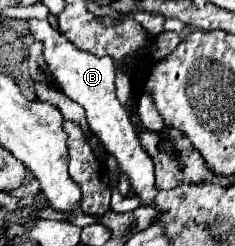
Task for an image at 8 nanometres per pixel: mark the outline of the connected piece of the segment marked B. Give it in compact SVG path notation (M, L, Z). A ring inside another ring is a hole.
M27 19L27 25L29 25L33 39L43 45L43 49L41 49L43 59L45 59L51 75L63 89L63 93L85 109L89 129L99 137L103 147L117 159L121 173L125 173L129 177L131 187L135 187L135 191L139 191L139 199L143 201L143 205L151 205L155 199L155 193L157 193L153 161L141 147L141 143L135 135L135 127L129 119L129 113L125 107L121 107L121 103L115 95L115 63L113 63L113 59L111 57L95 57L87 51L73 47L73 43L69 43L57 29L53 29L49 25L49 21Z

